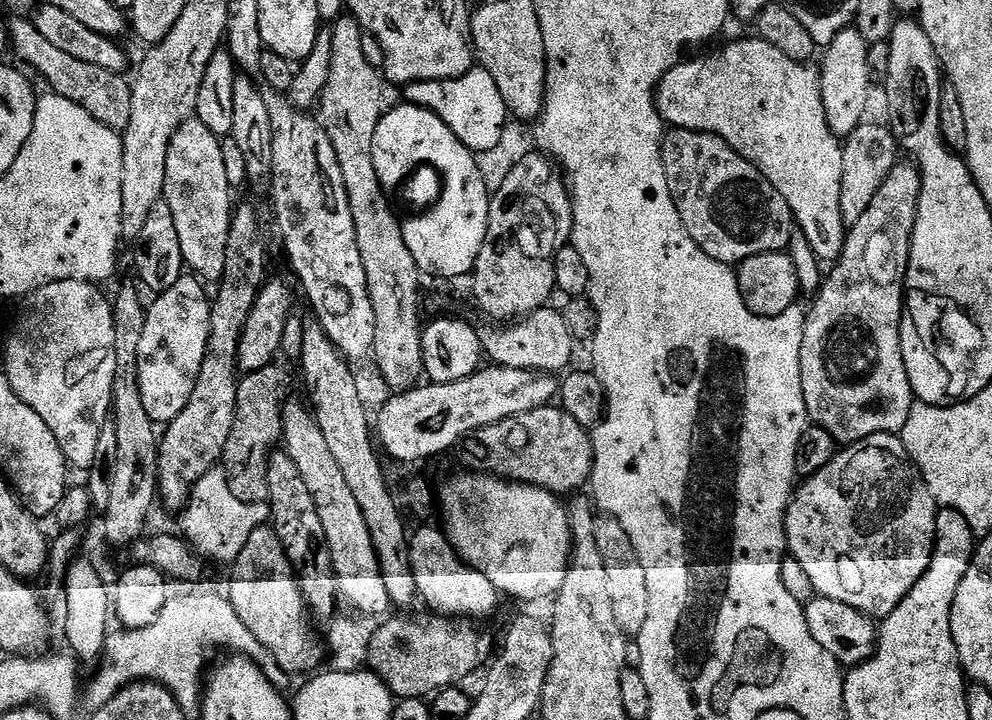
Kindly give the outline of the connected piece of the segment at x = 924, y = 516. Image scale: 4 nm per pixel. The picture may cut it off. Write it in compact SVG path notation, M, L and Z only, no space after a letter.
M876 432L870 438L859 440L857 444L847 445L843 450L837 451L836 456L826 467L818 470L818 474L807 477L795 489L792 500L788 503L788 513L784 519L788 552L791 559L797 560L805 568L810 582L814 582L817 596L825 596L834 602L842 602L846 606L854 606L854 610L864 612L867 616L883 618L892 613L898 606L898 602L902 602L902 598L906 598L906 594L910 594L910 590L914 590L914 582L918 582L918 578L922 578L922 574L926 574L932 561L932 551L936 545L937 511L936 499L930 494L922 474L916 468L916 463L910 458L903 439L890 432Z

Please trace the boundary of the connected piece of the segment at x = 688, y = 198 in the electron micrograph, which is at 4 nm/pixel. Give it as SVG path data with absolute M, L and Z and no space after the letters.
M678 128L664 138L664 169L690 238L718 262L739 266L754 254L782 252L792 240L792 211L768 179L713 132Z

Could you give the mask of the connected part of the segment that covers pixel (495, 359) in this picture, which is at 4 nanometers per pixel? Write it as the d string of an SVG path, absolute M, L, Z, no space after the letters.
M545 306L507 326L493 328L496 329L482 340L484 355L493 365L549 374L563 373L569 367L567 364L572 360L574 341L568 324L564 321L563 311L556 309L555 312L552 306Z

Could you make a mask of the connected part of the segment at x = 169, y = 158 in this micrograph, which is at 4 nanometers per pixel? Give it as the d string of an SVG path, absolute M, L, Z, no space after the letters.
M190 119L183 124L174 134L174 138L170 142L170 154L166 154L166 182L164 183L164 195L162 199L170 206L170 214L174 214L174 226L178 229L178 243L182 245L182 258L189 273L195 274L201 281L212 282L220 281L224 276L224 267L226 266L226 238L230 238L230 222L234 211L234 203L232 204L232 196L234 190L230 186L230 182L226 178L226 166L222 162L222 140L207 128L202 126L202 122L198 119Z

